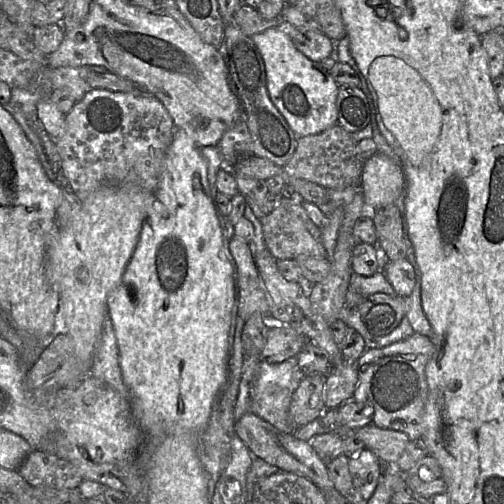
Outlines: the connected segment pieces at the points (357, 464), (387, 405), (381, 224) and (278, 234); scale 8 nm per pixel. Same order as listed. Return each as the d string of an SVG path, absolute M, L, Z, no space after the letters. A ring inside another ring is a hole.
M364 448L350 457L349 471L355 488L363 499L368 500L373 495L381 476L381 460L372 451Z
M414 333L387 347L366 349L359 357L356 363L358 383L353 400L373 407L373 424L404 432L410 438L421 438L428 396L425 368L434 351L435 346L429 337Z
M395 204L375 210L376 239L390 260L407 258L407 247L403 235L403 222Z
M282 197L279 204L261 220L261 223L266 246L277 260L295 259L298 255L326 257L321 230L308 217L301 204L295 203L291 198Z

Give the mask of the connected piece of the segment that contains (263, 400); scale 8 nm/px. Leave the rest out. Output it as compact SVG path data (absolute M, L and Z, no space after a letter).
M290 357L280 363L268 363L262 360L257 366L255 383L251 388L251 413L282 432L294 433L295 427L289 408L292 396L304 376L296 357Z

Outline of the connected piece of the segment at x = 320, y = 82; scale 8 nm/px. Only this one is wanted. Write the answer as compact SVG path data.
M280 28L251 36L263 59L269 97L297 137L318 134L338 124L336 99L339 85L328 70L302 54Z

